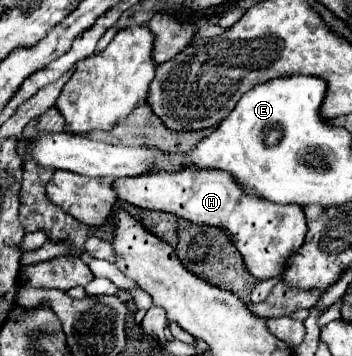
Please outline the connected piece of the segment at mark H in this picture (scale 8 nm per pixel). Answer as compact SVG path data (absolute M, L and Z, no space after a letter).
M180 168L178 172L150 172L142 176L116 178L112 184L116 196L128 204L176 214L192 224L218 226L228 232L244 258L246 270L258 278L280 278L288 270L290 258L300 250L306 236L302 208L272 204L260 196L250 196L236 184L234 176L212 168Z

